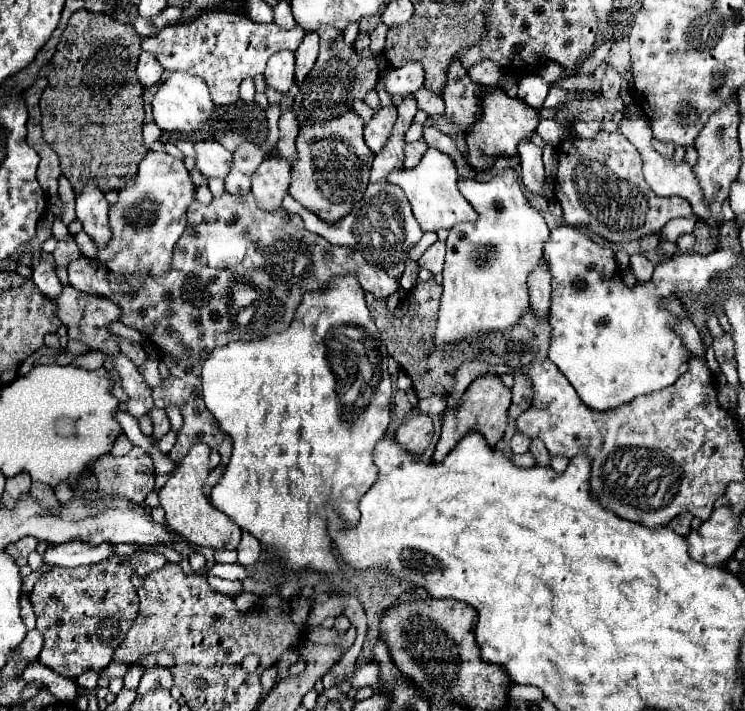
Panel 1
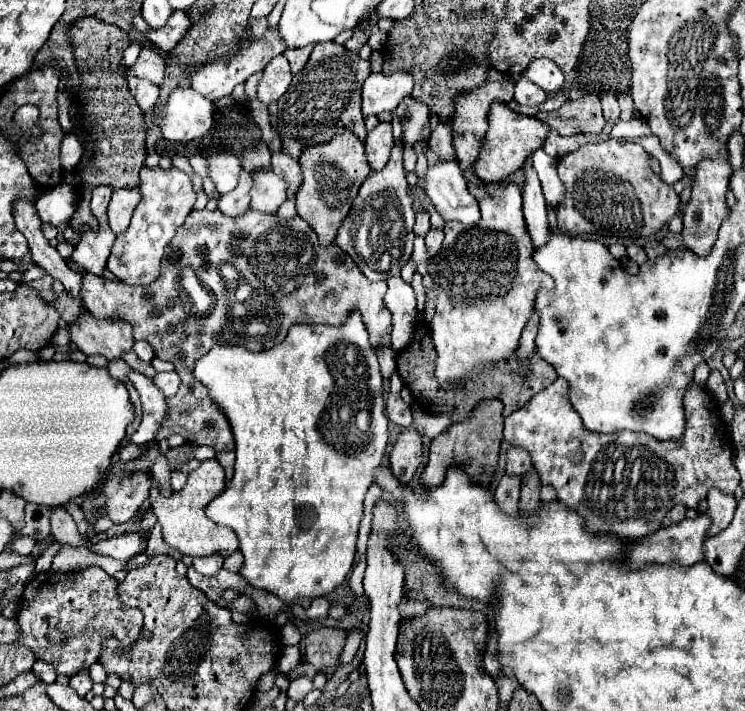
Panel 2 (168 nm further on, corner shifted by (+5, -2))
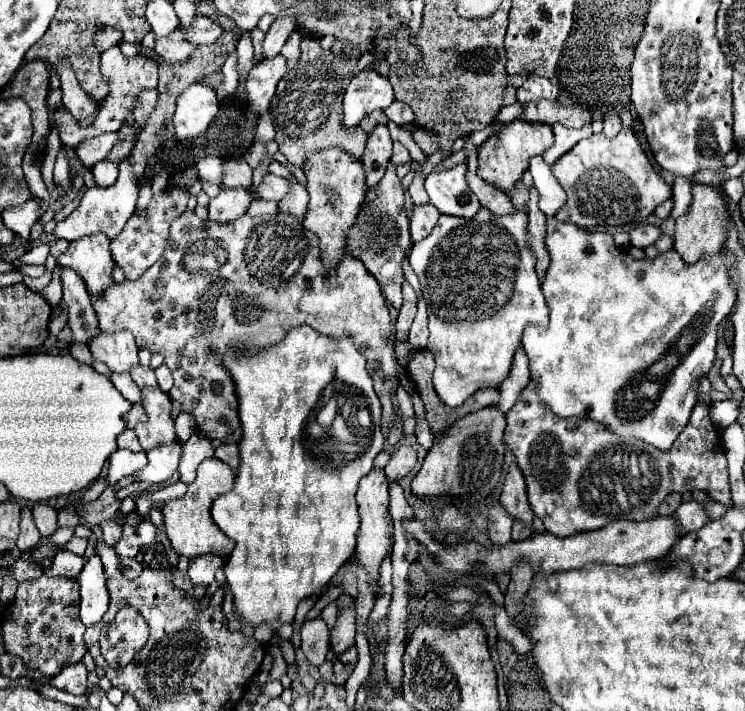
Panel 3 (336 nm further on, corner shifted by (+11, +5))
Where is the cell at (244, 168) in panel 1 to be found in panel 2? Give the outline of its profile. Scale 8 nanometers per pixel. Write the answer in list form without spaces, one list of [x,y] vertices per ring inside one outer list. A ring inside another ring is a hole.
[[[242,169],[236,189],[230,191],[230,193],[220,195],[218,209],[220,209],[224,215],[230,215],[230,217],[242,215],[242,213],[250,207],[250,195],[248,195],[250,185],[252,185],[252,171],[250,171],[250,169]]]

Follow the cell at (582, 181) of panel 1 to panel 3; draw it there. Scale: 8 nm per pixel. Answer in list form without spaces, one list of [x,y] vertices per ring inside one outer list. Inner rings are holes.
[[[622,128],[616,138],[592,134],[590,138],[580,140],[552,166],[552,172],[568,194],[568,202],[556,218],[582,228],[640,224],[658,204],[672,198],[670,186],[654,172],[634,132],[626,128]]]

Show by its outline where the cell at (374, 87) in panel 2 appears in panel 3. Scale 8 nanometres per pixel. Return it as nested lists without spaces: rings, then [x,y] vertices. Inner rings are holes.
[[[362,70],[354,76],[344,92],[342,102],[342,124],[354,128],[372,110],[386,110],[394,100],[394,90],[388,78],[374,70]]]

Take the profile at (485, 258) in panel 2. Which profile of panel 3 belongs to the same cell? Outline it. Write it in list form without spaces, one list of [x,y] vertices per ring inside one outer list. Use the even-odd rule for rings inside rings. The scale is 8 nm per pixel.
[[[480,208],[470,220],[440,216],[432,234],[412,246],[408,260],[422,284],[428,306],[430,336],[426,350],[436,360],[432,382],[440,400],[450,408],[462,406],[480,388],[498,388],[510,374],[522,330],[528,324],[544,326],[544,318],[548,318],[548,304],[534,270],[536,260],[528,246],[526,224],[528,216],[522,210],[508,216],[494,216],[486,208]]]

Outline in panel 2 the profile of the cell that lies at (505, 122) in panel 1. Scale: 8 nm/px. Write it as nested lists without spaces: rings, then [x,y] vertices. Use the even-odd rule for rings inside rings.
[[[498,101],[490,107],[488,125],[490,127],[486,131],[478,161],[474,163],[474,173],[484,183],[506,181],[506,177],[510,173],[514,173],[516,169],[520,169],[524,165],[524,161],[530,153],[534,153],[536,149],[542,147],[542,143],[550,131],[550,127],[544,121],[540,121],[536,117],[520,115],[520,113],[512,111],[506,103],[498,103]]]

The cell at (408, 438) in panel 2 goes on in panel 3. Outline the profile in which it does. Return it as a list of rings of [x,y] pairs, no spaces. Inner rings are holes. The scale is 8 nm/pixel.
[[[400,446],[398,450],[394,450],[390,462],[384,468],[388,482],[396,482],[396,480],[404,478],[414,466],[416,466],[416,452],[414,452],[414,448],[412,446]]]

